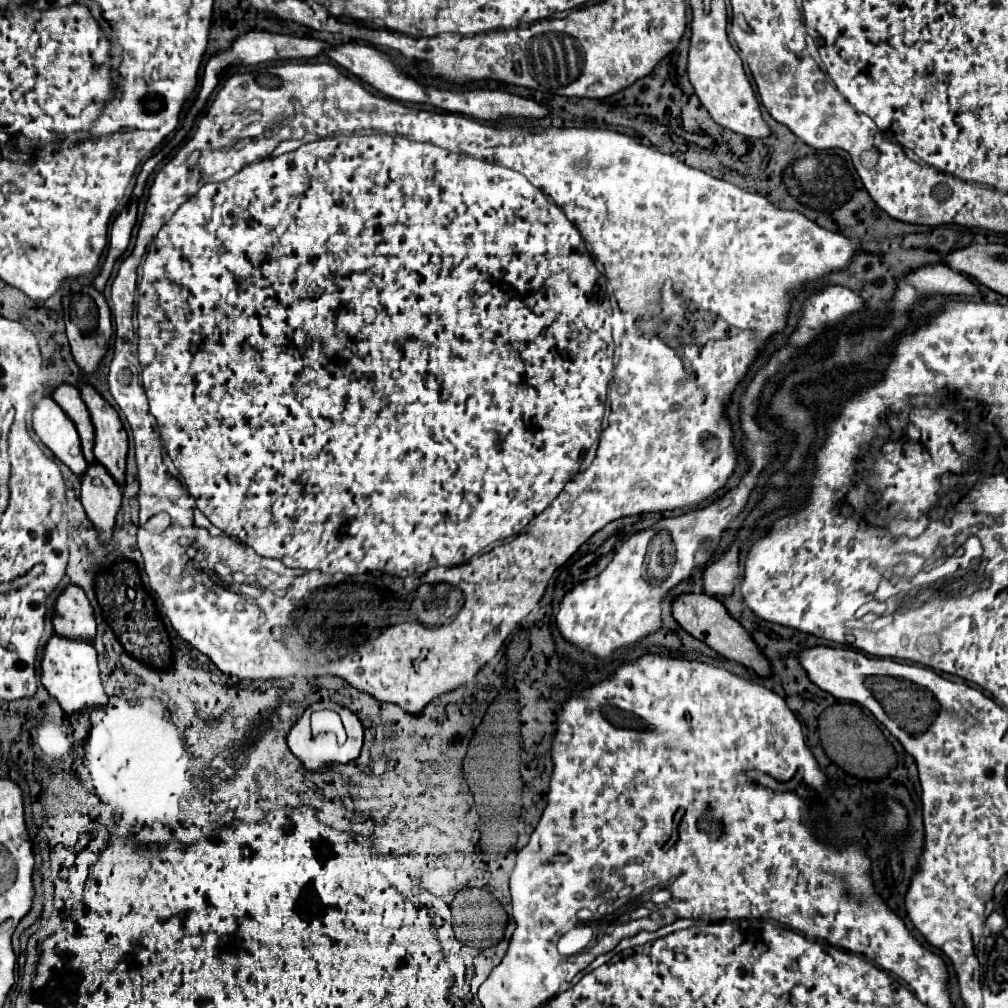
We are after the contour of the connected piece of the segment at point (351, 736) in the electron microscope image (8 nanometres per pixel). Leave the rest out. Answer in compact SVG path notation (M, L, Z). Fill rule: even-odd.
M320 700L320 702L314 702L310 708L306 708L304 714L298 718L298 722L292 726L292 730L290 730L290 734L288 734L288 746L290 746L292 754L298 756L298 758L304 762L306 770L314 770L314 772L324 772L324 770L328 768L328 764L332 764L332 762L348 764L348 762L356 760L358 754L360 754L362 742L364 742L364 730L362 730L362 722L358 720L358 716L356 716L352 710L346 710L344 706L338 706L336 702L322 702L322 700ZM332 704L334 704L334 708L340 712L342 722L344 722L344 728L346 728L346 734L348 734L348 740L346 740L342 746L336 744L336 738L330 736L330 734L322 734L322 736L312 736L312 734L308 734L308 724L310 724L310 714L312 714L312 710L332 708Z

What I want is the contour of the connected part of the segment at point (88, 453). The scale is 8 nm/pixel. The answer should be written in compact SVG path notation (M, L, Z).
M60 384L58 388L54 388L52 392L54 402L70 416L70 420L76 424L76 430L80 434L82 440L82 450L84 450L84 458L86 462L94 462L94 426L90 420L90 414L86 410L86 404L80 398L80 390L72 384Z

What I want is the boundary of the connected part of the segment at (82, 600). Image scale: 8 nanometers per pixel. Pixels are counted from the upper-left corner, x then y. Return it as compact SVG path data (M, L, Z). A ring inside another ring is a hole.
M68 584L64 592L56 598L54 604L54 630L66 638L94 638L96 622L94 610L84 594L84 590L76 584Z

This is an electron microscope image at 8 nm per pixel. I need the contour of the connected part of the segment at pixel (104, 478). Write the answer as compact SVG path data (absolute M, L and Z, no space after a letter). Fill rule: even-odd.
M98 462L88 464L86 472L80 476L80 482L82 482L84 510L92 520L92 524L96 526L100 538L108 542L114 530L116 514L120 510L122 500L120 486L110 476L110 472Z

